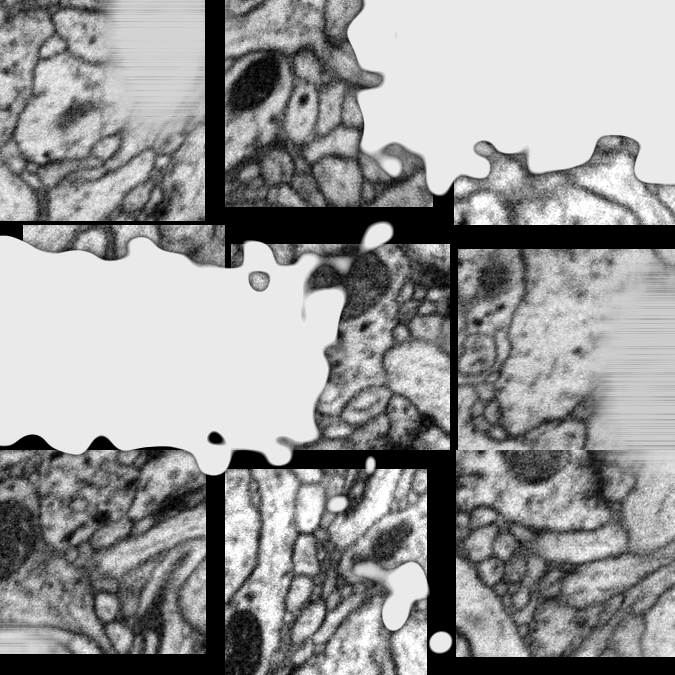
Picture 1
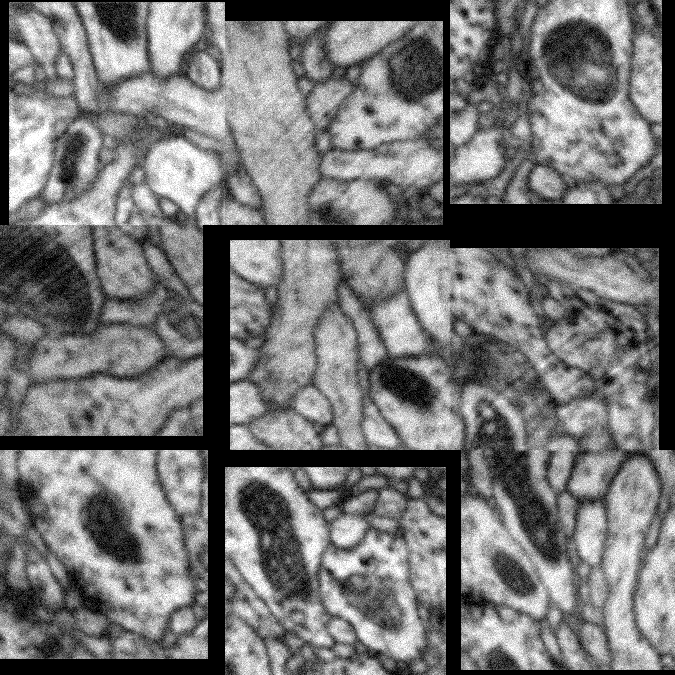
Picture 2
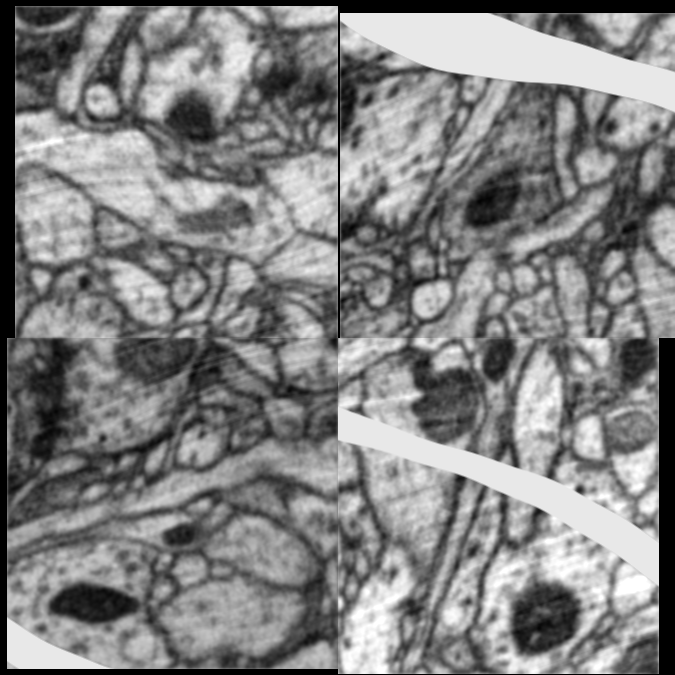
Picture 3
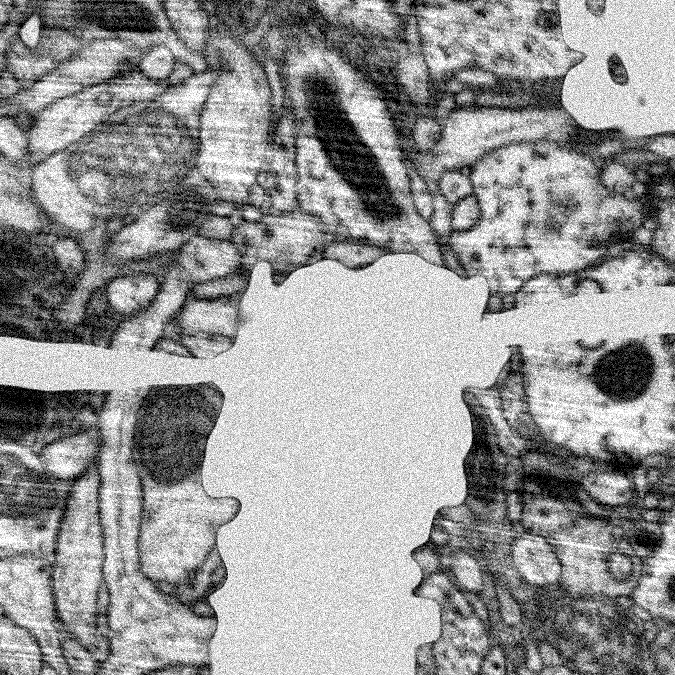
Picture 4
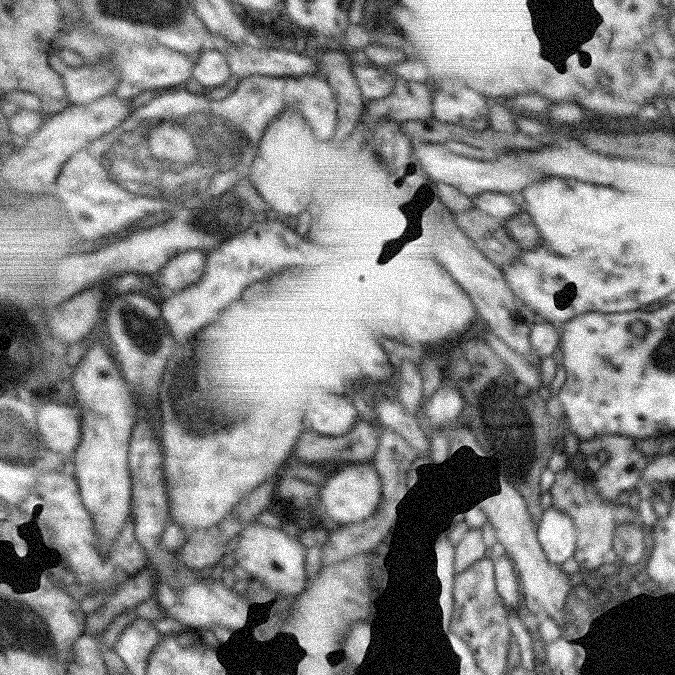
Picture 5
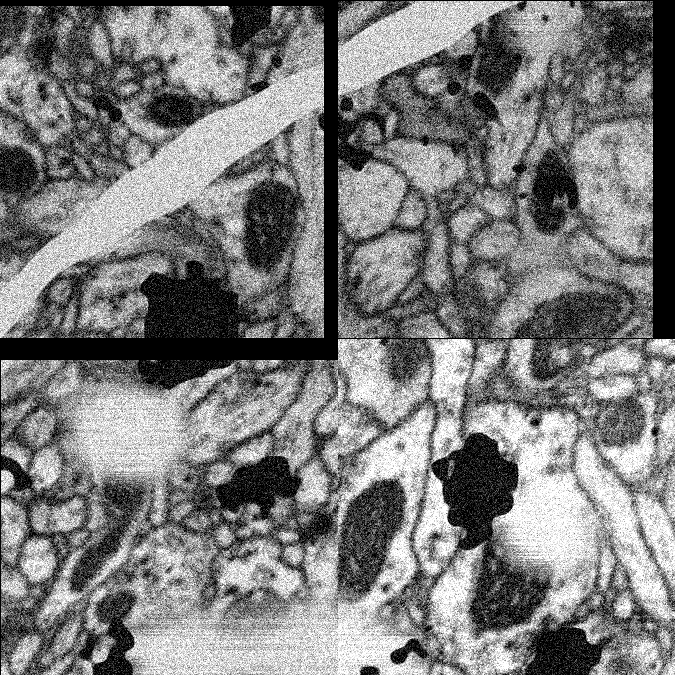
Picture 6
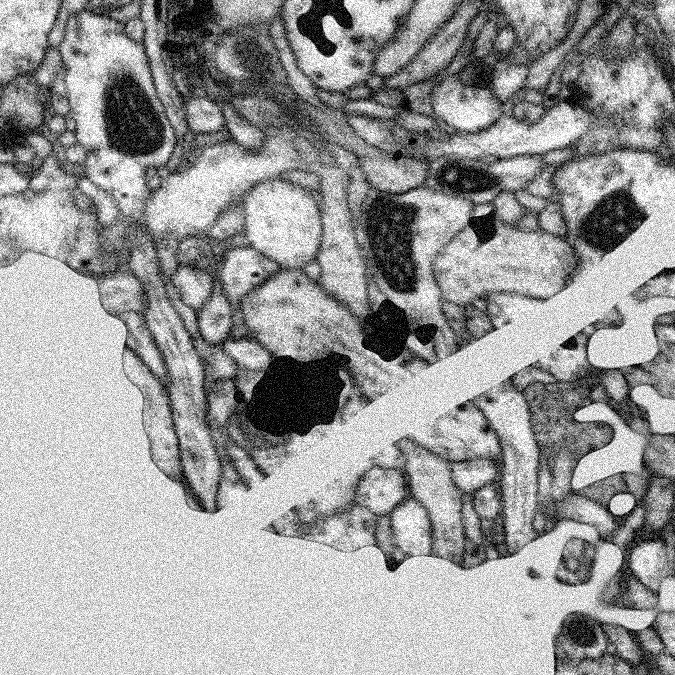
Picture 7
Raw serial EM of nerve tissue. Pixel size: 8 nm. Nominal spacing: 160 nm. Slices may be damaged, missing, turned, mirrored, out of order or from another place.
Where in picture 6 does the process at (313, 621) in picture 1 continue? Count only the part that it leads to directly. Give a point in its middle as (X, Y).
(64, 640)

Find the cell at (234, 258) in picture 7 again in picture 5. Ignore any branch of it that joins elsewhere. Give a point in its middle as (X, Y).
(268, 247)

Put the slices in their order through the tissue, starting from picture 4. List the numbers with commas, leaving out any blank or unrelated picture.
4, 5, 3, 7, 6, 2, 1

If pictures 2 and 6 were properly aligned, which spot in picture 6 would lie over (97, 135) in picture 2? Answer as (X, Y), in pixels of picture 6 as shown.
(538, 158)

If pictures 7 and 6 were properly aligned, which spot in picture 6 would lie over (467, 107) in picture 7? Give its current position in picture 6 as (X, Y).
(140, 37)

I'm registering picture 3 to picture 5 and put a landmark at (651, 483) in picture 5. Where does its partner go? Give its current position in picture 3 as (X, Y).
(349, 277)

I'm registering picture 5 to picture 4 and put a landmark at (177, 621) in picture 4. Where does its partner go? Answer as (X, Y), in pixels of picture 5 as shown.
(193, 580)

